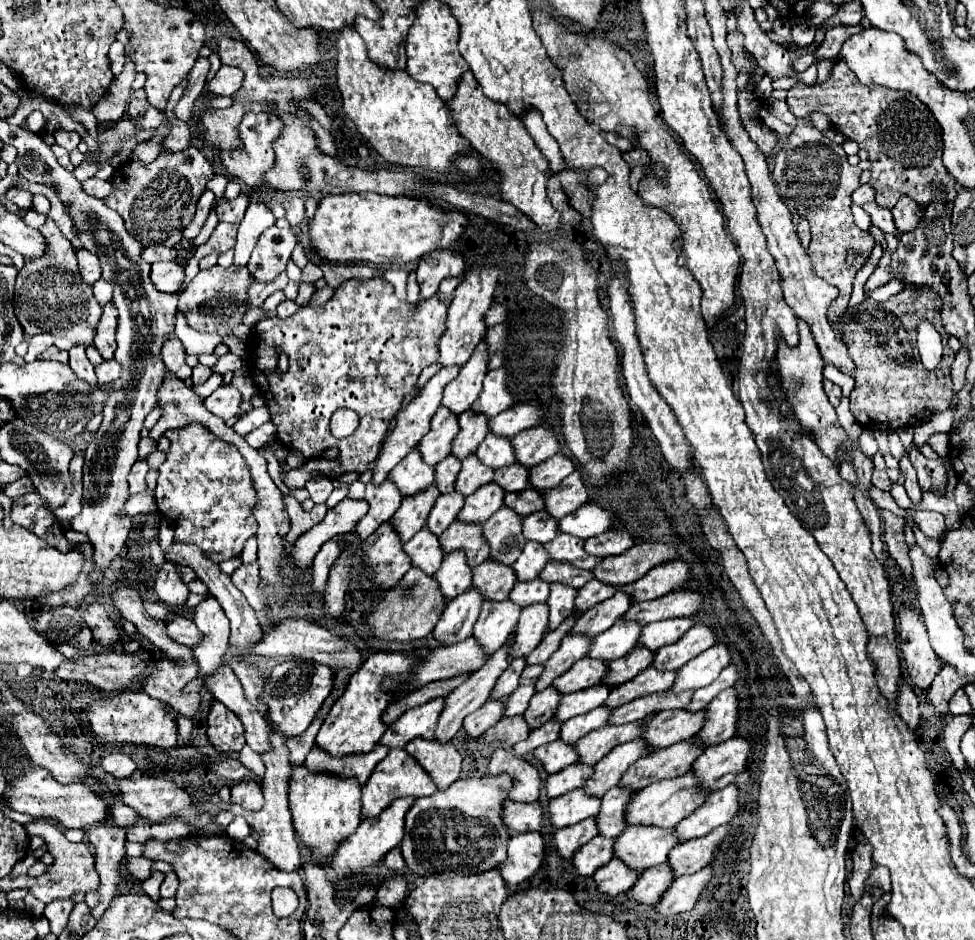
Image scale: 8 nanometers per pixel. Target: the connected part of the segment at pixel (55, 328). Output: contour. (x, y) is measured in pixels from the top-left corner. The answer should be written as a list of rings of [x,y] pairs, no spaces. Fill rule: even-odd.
[[[52,219],[40,227],[44,239],[48,239],[48,251],[44,251],[42,259],[24,259],[24,267],[18,273],[16,289],[14,289],[14,311],[16,317],[28,337],[28,353],[24,357],[26,363],[36,361],[42,351],[54,345],[54,337],[66,337],[74,343],[92,345],[96,335],[96,323],[100,321],[102,307],[92,295],[92,287],[82,281],[76,255],[72,251],[70,241],[60,233],[58,225]],[[62,309],[68,309],[62,313]],[[42,333],[42,335],[36,335]]]

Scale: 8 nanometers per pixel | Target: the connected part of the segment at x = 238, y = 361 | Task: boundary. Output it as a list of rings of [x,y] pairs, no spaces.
[[[228,352],[226,355],[218,358],[216,364],[212,367],[213,373],[224,375],[228,371],[236,371],[244,367],[243,358]]]

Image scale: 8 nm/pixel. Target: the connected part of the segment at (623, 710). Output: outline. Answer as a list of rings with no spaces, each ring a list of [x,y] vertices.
[[[684,691],[678,695],[672,693],[654,693],[648,697],[640,697],[624,707],[618,707],[612,711],[608,723],[610,725],[624,725],[624,723],[638,723],[644,717],[664,711],[664,709],[684,709],[688,701],[692,699],[692,691]]]

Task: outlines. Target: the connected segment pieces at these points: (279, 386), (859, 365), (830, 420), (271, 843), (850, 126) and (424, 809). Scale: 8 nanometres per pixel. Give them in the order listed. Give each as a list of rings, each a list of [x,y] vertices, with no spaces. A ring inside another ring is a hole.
[[[350,279],[350,281],[344,281],[344,283],[334,291],[334,295],[332,295],[332,299],[330,299],[328,303],[324,303],[324,305],[320,305],[320,307],[300,307],[292,317],[286,317],[286,319],[262,319],[262,321],[252,329],[252,347],[254,347],[254,349],[248,351],[246,359],[248,359],[256,369],[264,371],[266,377],[268,377],[268,383],[270,383],[270,385],[268,385],[268,391],[270,391],[270,395],[264,395],[264,405],[266,405],[266,409],[268,409],[268,413],[270,413],[270,423],[276,425],[276,437],[278,437],[278,441],[280,441],[282,445],[286,445],[288,449],[300,453],[300,457],[302,457],[304,463],[310,461],[310,459],[322,459],[322,457],[326,455],[326,449],[332,449],[332,447],[338,449],[336,461],[340,463],[340,467],[334,469],[334,471],[330,471],[330,473],[312,475],[310,479],[328,477],[328,479],[334,481],[334,479],[342,477],[344,473],[364,473],[364,471],[370,469],[370,463],[376,461],[376,457],[378,457],[378,453],[380,453],[380,447],[382,447],[382,441],[384,441],[384,437],[386,437],[386,433],[388,433],[388,425],[390,425],[390,421],[394,419],[396,411],[400,409],[402,401],[404,401],[406,395],[416,387],[422,369],[428,367],[428,365],[432,365],[432,363],[436,363],[436,359],[438,359],[438,347],[436,347],[436,343],[438,343],[438,339],[444,335],[444,329],[446,329],[446,305],[444,305],[444,303],[440,303],[436,297],[432,297],[432,299],[420,303],[418,307],[414,307],[414,305],[408,303],[408,301],[396,299],[396,295],[394,295],[394,285],[388,283],[388,281],[384,281],[384,279],[368,279],[368,281]],[[276,347],[282,349],[282,351],[288,355],[288,359],[290,359],[290,369],[288,369],[286,373],[278,373],[278,371],[276,371],[276,369],[278,369]],[[342,407],[354,409],[354,411],[360,415],[360,427],[358,427],[350,437],[346,437],[346,439],[336,439],[336,437],[330,433],[330,417],[332,417],[332,413],[334,413],[336,409],[342,409]]]
[[[906,287],[898,295],[890,297],[888,301],[872,301],[864,299],[856,307],[848,307],[844,315],[840,315],[842,323],[842,341],[848,347],[850,359],[856,365],[854,373],[854,389],[850,393],[850,411],[858,425],[862,429],[874,431],[874,429],[897,430],[904,427],[916,427],[920,423],[929,419],[928,411],[936,411],[936,369],[926,371],[920,359],[918,359],[918,349],[916,349],[916,325],[920,319],[930,319],[938,333],[942,335],[942,341],[946,345],[948,333],[942,327],[940,321],[940,305],[942,299],[930,289],[916,289],[916,287]]]
[[[804,321],[798,323],[798,329],[800,329],[800,343],[796,347],[786,347],[786,345],[778,347],[776,361],[778,361],[780,379],[782,379],[782,383],[788,391],[788,401],[790,401],[798,421],[812,433],[818,447],[822,449],[822,453],[828,459],[832,459],[834,463],[838,463],[840,461],[838,459],[838,449],[846,441],[846,433],[840,427],[836,411],[830,407],[828,397],[824,397],[824,391],[822,391],[824,361],[820,359],[820,351],[818,351],[818,345],[814,341],[814,335],[812,335],[810,327]]]
[[[270,731],[270,741],[272,741],[272,751],[270,753],[262,753],[262,761],[266,765],[266,777],[264,777],[264,807],[260,811],[244,811],[239,804],[232,804],[232,809],[226,811],[222,809],[216,817],[214,823],[226,827],[233,818],[242,816],[252,829],[256,829],[260,833],[260,843],[258,843],[258,853],[264,855],[276,869],[280,871],[300,871],[300,849],[298,849],[298,841],[296,841],[296,833],[292,827],[292,815],[288,809],[288,781],[290,781],[290,753],[286,749],[286,741],[280,733]]]
[[[840,59],[824,83],[816,83],[808,89],[790,89],[786,103],[794,117],[806,119],[808,123],[812,123],[810,113],[824,113],[834,131],[868,151],[872,167],[870,185],[876,189],[876,201],[882,207],[894,207],[902,195],[910,195],[920,207],[928,207],[936,191],[944,191],[948,201],[954,201],[956,181],[942,165],[940,125],[914,95],[866,87],[852,75],[844,59]]]
[[[486,775],[458,779],[446,791],[436,791],[430,797],[416,799],[406,813],[406,833],[400,845],[408,869],[420,877],[440,875],[476,875],[478,871],[494,869],[506,859],[508,829],[502,825],[500,811],[512,779],[508,775]]]

